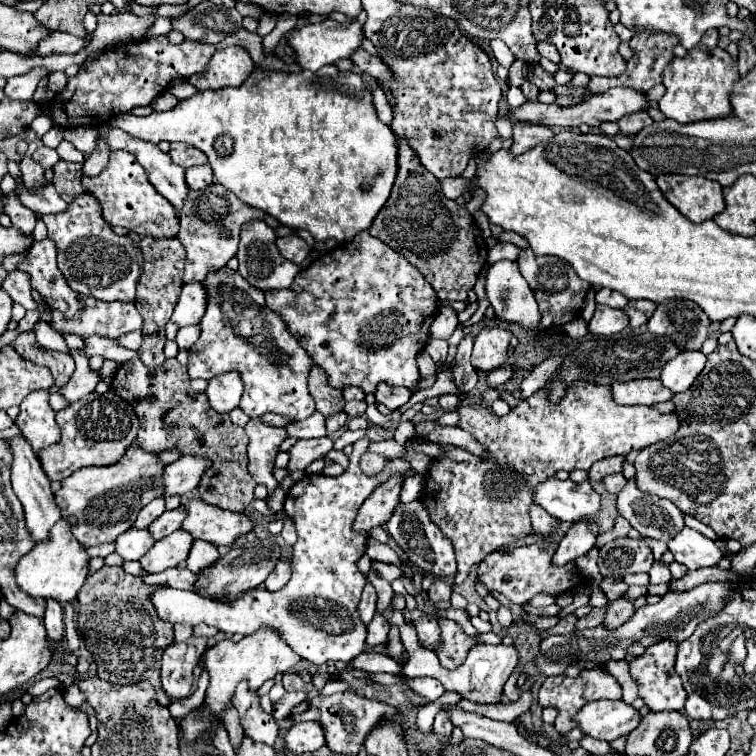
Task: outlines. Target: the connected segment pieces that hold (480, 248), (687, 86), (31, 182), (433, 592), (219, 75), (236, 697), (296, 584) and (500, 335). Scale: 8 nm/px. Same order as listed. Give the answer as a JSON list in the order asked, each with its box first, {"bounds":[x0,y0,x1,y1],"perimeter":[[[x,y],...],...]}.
[{"bounds":[367,139,487,305],"perimeter":[[[401,139],[395,187],[367,231],[415,265],[441,301],[463,301],[469,305],[467,293],[473,289],[487,263],[485,239],[465,207],[459,207],[451,199],[443,199],[439,181],[419,163],[415,151]]]},{"bounds":[657,45,739,123],"perimeter":[[[697,45],[687,51],[687,57],[673,57],[673,61],[663,69],[665,95],[659,99],[657,105],[665,113],[665,117],[675,119],[677,123],[693,123],[697,119],[723,117],[731,113],[729,91],[735,79],[739,79],[737,63],[725,49],[707,49]]]},{"bounds":[19,155,45,187],"perimeter":[[[29,155],[23,157],[19,167],[21,167],[25,187],[43,187],[43,183],[45,183],[43,167],[37,161],[33,161],[33,157],[29,157]]]},{"bounds":[427,579,451,601],"perimeter":[[[435,579],[435,583],[427,591],[431,601],[449,601],[451,597],[451,585],[445,579]]]},{"bounds":[189,47,255,91],"perimeter":[[[227,47],[217,51],[207,63],[205,71],[193,75],[189,83],[199,91],[205,89],[221,89],[221,87],[239,87],[249,73],[255,69],[255,63],[243,51],[243,47]]]},{"bounds":[231,681,277,745],"perimeter":[[[241,681],[231,697],[231,703],[235,709],[239,709],[241,725],[245,733],[261,743],[273,745],[277,737],[277,723],[271,715],[267,715],[261,705],[259,705],[259,695],[257,691],[251,691],[247,687],[247,681]]]},{"bounds":[151,437,411,667],"perimeter":[[[367,437],[353,445],[349,467],[339,477],[305,475],[291,487],[291,491],[287,491],[285,515],[293,519],[299,541],[293,545],[293,575],[283,589],[275,593],[269,593],[267,589],[251,589],[235,603],[223,605],[193,591],[161,587],[151,599],[159,617],[169,623],[183,623],[191,627],[207,623],[227,635],[251,635],[261,625],[269,625],[281,631],[281,637],[299,657],[315,663],[317,667],[329,661],[349,663],[361,653],[389,655],[387,643],[377,647],[367,645],[367,627],[357,613],[357,603],[365,587],[365,575],[359,571],[357,561],[367,551],[369,535],[353,531],[353,521],[375,485],[383,483],[383,479],[391,477],[395,471],[411,469],[411,465],[403,459],[393,459],[381,473],[369,477],[359,467],[359,459],[367,453],[369,445],[371,441]]]},{"bounds":[471,327,511,371],"perimeter":[[[503,327],[483,329],[475,339],[475,347],[471,355],[473,367],[481,371],[493,371],[501,367],[507,361],[509,339],[511,339],[511,331]]]}]

